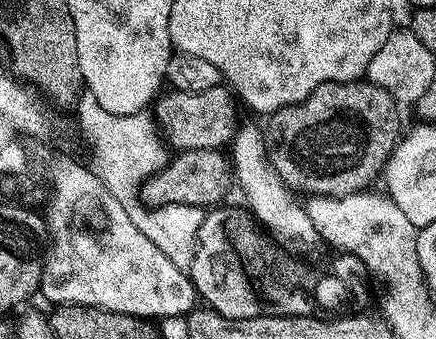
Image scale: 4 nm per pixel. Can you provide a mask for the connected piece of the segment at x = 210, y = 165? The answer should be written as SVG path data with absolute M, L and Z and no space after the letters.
M188 149L179 151L176 156L178 157L175 160L173 157L143 184L141 195L147 203L151 207L161 204L183 204L203 210L221 205L225 201L222 199L225 198L230 184L232 188L232 164L227 153L219 149Z

